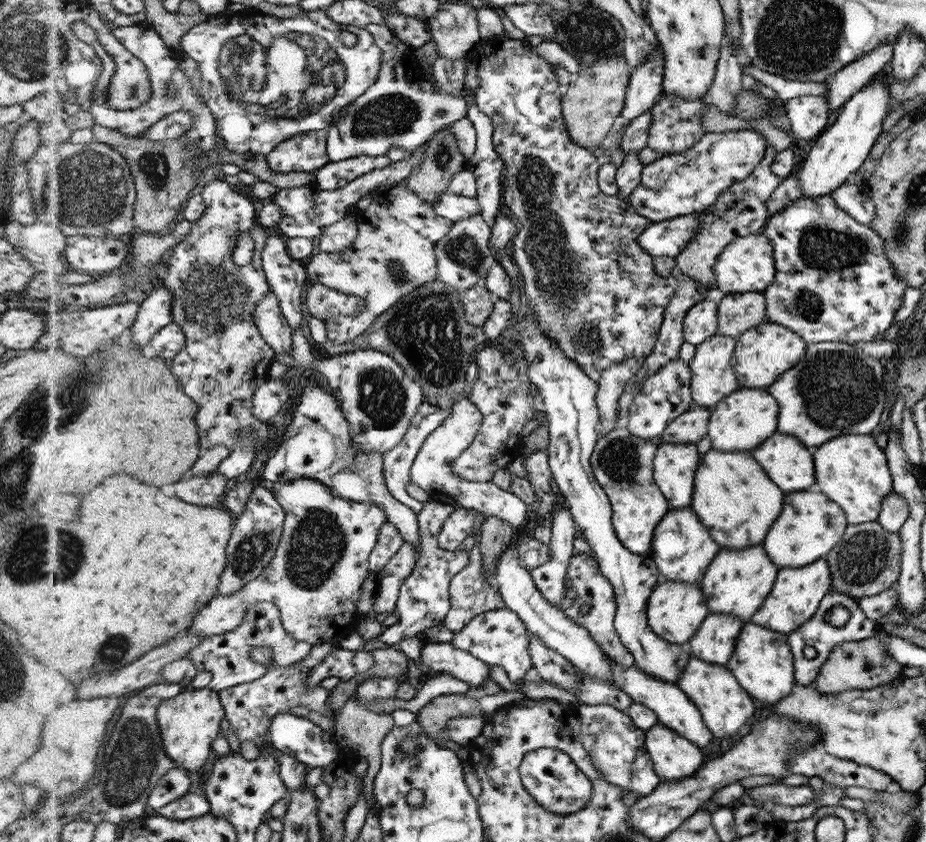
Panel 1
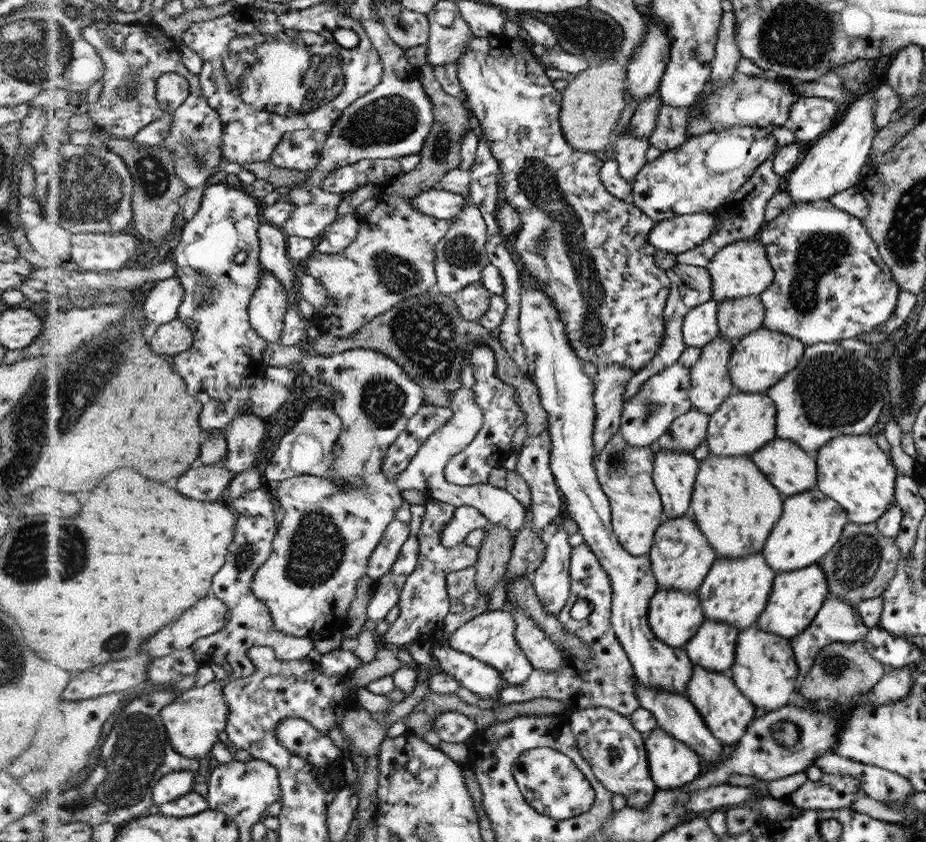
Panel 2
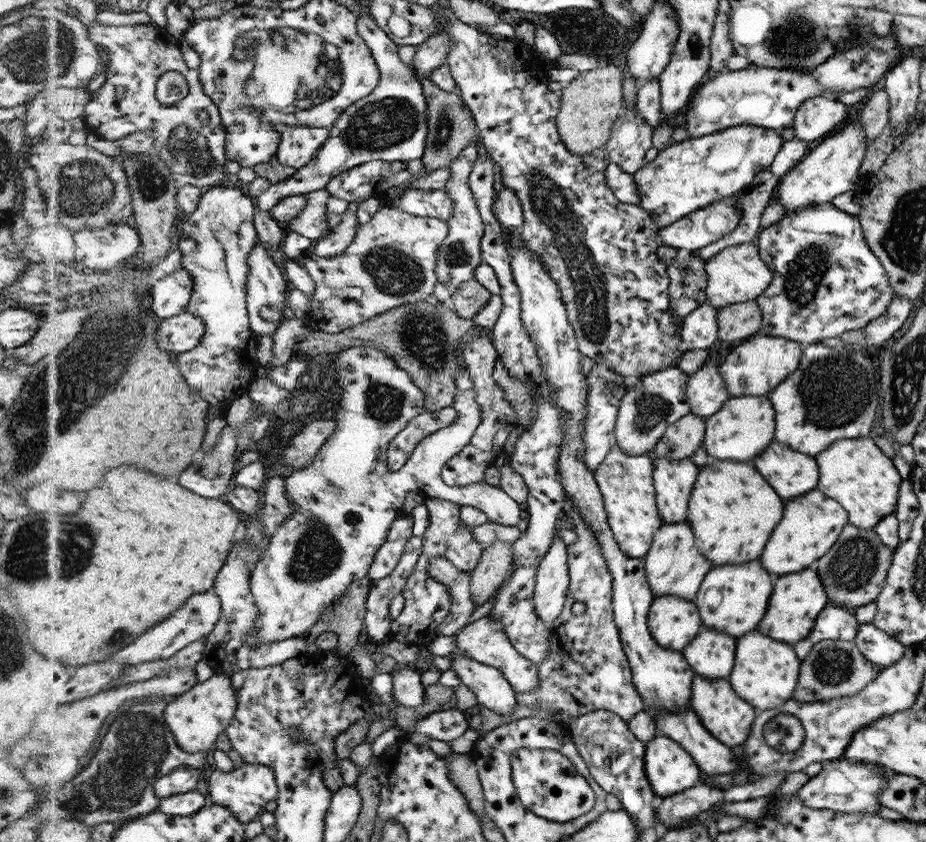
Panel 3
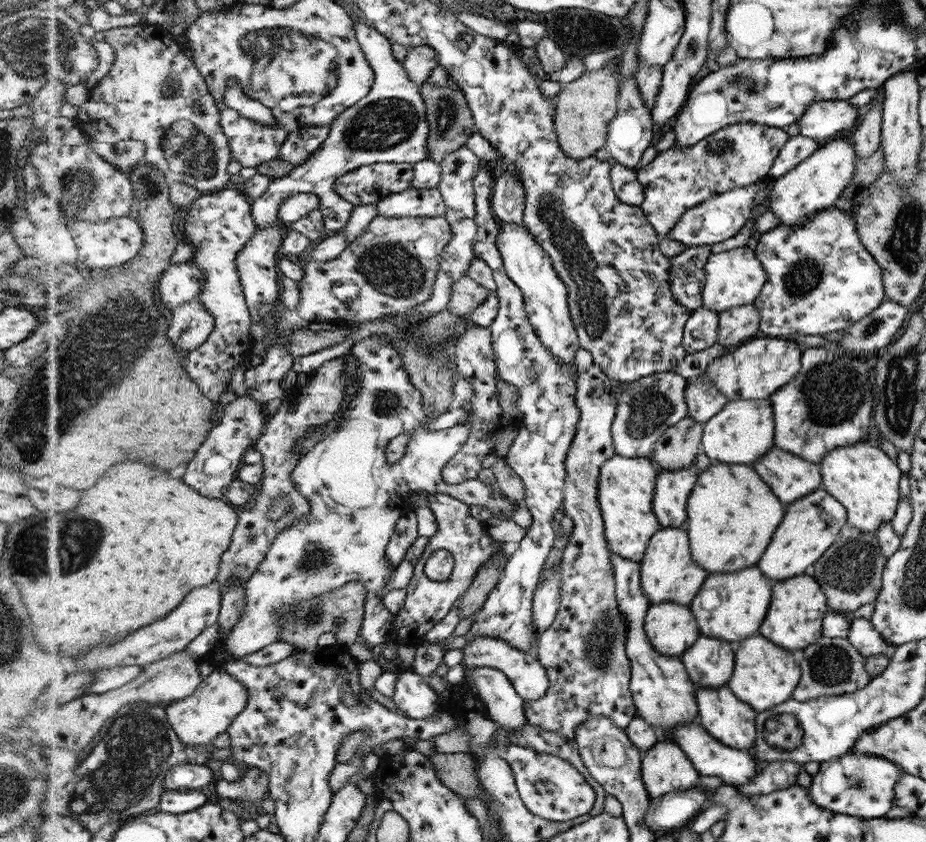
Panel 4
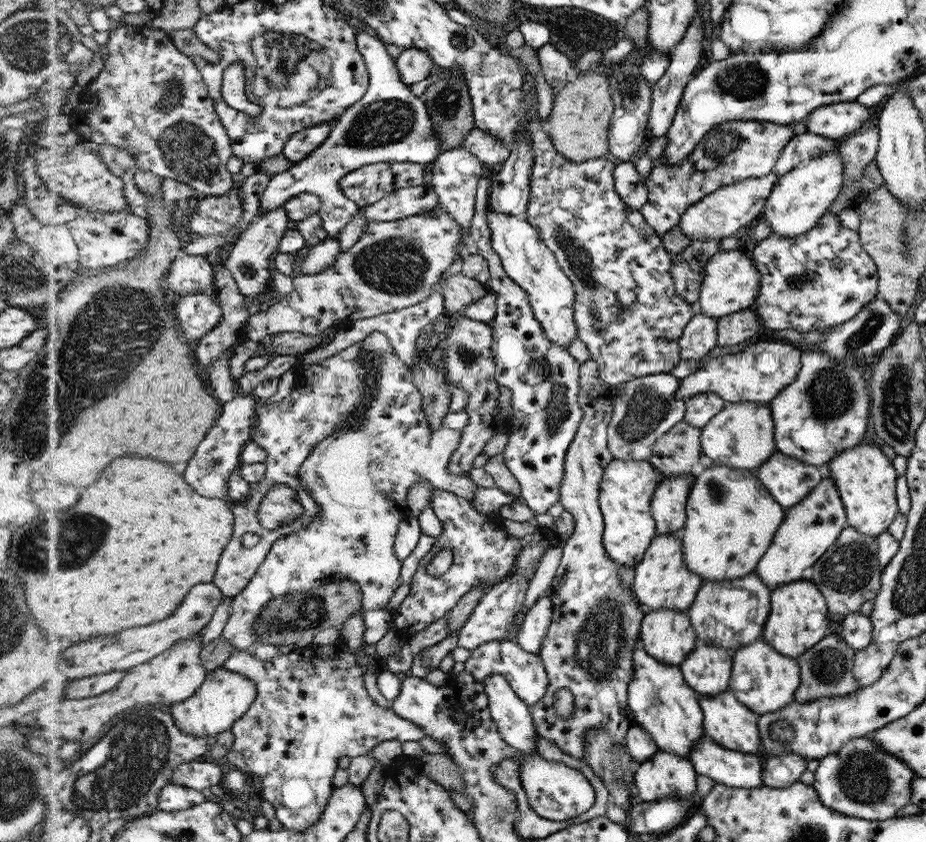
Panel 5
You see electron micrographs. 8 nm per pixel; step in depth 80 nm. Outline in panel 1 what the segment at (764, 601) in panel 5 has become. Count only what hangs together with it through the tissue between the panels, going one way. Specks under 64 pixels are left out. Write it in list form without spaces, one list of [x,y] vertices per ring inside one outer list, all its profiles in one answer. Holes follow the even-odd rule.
[[[762,545],[749,546],[740,550],[719,549],[719,554],[711,562],[710,568],[698,581],[707,598],[710,614],[726,613],[750,623],[752,615],[758,612],[768,594],[775,586],[776,562],[767,554]]]

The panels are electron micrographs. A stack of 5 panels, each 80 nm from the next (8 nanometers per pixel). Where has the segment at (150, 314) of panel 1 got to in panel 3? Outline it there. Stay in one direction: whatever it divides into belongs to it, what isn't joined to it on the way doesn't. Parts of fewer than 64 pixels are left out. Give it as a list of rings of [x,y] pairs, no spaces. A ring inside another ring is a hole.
[[[183,268],[153,285],[153,312],[160,320],[165,320],[186,311],[194,296],[195,278],[187,268]]]

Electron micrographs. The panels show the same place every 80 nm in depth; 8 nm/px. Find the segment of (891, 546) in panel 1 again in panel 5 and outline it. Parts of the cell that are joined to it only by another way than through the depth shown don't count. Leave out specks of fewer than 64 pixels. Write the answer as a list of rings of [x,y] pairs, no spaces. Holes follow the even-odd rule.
[[[846,526],[835,544],[812,565],[812,577],[809,580],[819,587],[824,598],[827,598],[828,610],[837,617],[859,611],[865,602],[875,600],[882,588],[882,565],[879,562],[878,538],[860,534],[854,528]]]

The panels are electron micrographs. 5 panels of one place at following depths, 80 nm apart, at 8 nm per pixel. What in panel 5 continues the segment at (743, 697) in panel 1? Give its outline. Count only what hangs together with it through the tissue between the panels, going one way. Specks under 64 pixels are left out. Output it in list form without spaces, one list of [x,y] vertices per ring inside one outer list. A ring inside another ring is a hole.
[[[731,691],[698,697],[703,709],[703,729],[714,742],[728,750],[756,755],[762,749],[762,736],[758,736],[758,714],[742,704]]]

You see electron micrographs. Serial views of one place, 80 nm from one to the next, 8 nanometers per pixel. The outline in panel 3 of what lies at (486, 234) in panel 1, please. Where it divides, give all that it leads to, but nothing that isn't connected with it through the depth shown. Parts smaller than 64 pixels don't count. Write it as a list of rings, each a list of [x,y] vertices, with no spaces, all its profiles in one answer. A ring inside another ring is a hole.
[[[470,143],[450,167],[453,176],[448,181],[444,192],[455,202],[455,210],[448,220],[450,232],[439,248],[438,267],[436,268],[438,283],[433,295],[441,303],[449,303],[449,298],[456,292],[459,285],[462,282],[474,279],[477,266],[484,263],[481,241],[485,234],[485,224],[479,213],[478,204],[475,202],[475,196],[472,195],[471,185],[468,182],[468,177],[479,155],[476,151],[476,145]]]

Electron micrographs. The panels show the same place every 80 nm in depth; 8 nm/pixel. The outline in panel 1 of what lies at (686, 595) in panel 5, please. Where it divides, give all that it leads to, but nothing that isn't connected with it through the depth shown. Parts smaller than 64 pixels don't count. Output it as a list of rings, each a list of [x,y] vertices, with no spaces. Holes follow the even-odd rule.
[[[687,506],[680,510],[670,510],[663,521],[659,522],[654,534],[654,547],[650,552],[655,554],[655,562],[662,574],[661,579],[698,583],[718,556],[720,548],[719,543],[708,534],[703,522],[700,522],[692,506]]]

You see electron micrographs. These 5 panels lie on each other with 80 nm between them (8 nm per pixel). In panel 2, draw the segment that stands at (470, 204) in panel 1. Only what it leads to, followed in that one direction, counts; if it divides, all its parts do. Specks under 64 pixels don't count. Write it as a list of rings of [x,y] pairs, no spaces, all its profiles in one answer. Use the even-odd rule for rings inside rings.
[[[431,189],[410,199],[422,214],[444,219],[451,222],[458,217],[466,208],[469,200],[464,200],[462,196],[453,194],[451,191]]]

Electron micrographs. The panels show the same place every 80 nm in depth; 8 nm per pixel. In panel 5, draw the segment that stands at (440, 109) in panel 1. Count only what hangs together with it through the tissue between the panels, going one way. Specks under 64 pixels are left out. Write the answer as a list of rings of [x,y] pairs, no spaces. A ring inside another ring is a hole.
[[[366,31],[359,32],[360,54],[367,60],[370,85],[358,102],[349,106],[331,123],[331,134],[322,145],[308,157],[282,174],[274,175],[267,191],[261,198],[261,214],[282,208],[298,194],[311,193],[320,199],[317,212],[323,220],[329,237],[337,238],[341,230],[360,210],[356,202],[344,197],[340,181],[364,165],[379,162],[412,162],[419,165],[434,163],[444,152],[437,138],[423,98],[413,93],[412,85],[405,83],[395,60],[388,56],[384,43]]]

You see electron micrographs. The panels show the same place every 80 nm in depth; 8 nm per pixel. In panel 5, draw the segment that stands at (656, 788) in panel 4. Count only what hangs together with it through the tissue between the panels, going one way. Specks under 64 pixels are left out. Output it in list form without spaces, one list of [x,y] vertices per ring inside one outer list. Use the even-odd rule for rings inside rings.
[[[658,749],[635,772],[636,794],[644,802],[664,797],[688,799],[696,788],[692,762],[672,751]]]

